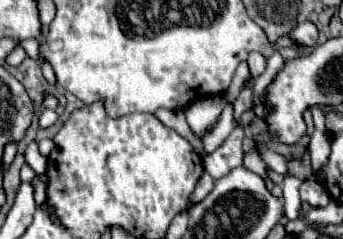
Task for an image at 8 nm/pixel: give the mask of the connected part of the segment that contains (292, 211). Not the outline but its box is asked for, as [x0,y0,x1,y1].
[283,176,301,220]

